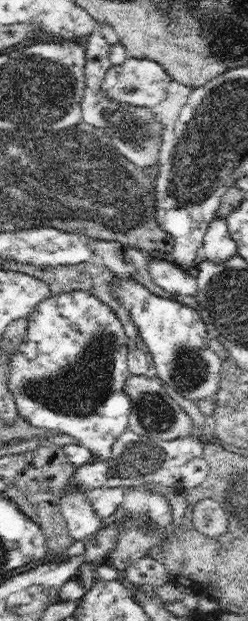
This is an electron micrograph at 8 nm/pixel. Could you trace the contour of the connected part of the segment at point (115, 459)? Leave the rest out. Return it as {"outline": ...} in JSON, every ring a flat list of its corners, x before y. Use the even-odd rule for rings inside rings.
{"outline":[[124,429,114,441,110,457,106,461,94,459,75,468,70,484,87,491,90,487,138,487,147,483,161,483,170,489,191,491,200,485,209,474,209,465,203,456,204,443,191,434,173,440,159,440,136,435,131,429]]}

